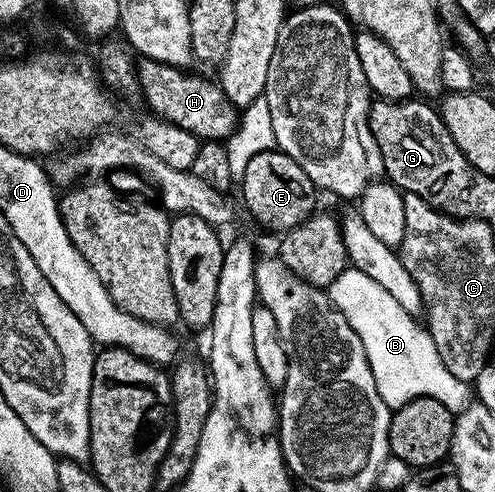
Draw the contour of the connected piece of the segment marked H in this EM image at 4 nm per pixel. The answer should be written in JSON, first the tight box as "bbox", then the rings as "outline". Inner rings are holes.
{"bbox":[137,58,239,142],"outline":[[[150,58],[137,63],[137,76],[141,80],[141,98],[153,109],[152,113],[163,122],[173,122],[179,128],[191,132],[199,140],[219,142],[232,136],[237,130],[239,108],[227,100],[223,88],[216,81],[188,74],[188,69],[168,66]]]}

